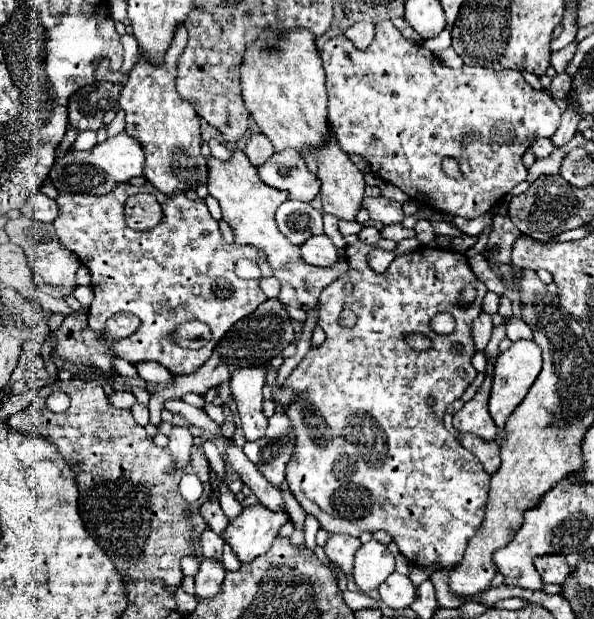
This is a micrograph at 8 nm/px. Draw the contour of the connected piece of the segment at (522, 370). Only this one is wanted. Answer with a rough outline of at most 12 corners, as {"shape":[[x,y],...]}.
{"shape":[[534,341],[496,357],[489,413],[504,429],[542,369]]}

